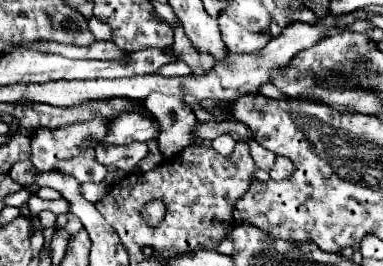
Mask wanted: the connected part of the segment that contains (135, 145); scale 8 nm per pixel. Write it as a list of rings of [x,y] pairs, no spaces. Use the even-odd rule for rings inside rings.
[[[103,142],[97,146],[97,162],[101,162],[103,166],[117,166],[123,172],[131,172],[141,158],[145,158],[149,152],[147,144],[143,142],[131,142],[127,146],[105,146]]]

